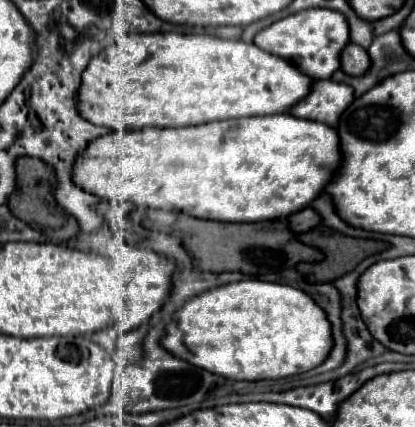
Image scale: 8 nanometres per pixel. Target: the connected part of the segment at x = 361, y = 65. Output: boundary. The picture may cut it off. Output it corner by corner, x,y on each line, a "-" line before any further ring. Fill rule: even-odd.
348,43
340,55
340,63
342,63
340,67
346,75
362,75
370,67
370,57
368,57
366,49
362,49
360,45

